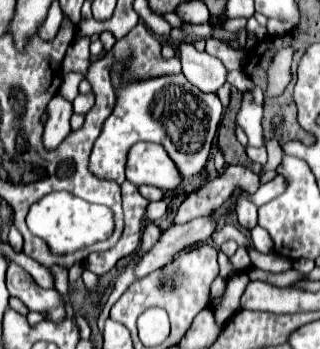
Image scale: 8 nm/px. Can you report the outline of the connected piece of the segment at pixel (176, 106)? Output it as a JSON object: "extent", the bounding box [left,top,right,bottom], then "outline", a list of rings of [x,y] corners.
{"extent":[89,74,223,184],"outline":[[[113,74],[113,86],[117,90],[117,104],[111,116],[105,120],[105,130],[97,138],[91,152],[89,166],[95,176],[123,184],[127,150],[131,150],[131,146],[141,140],[159,142],[161,146],[165,146],[183,178],[195,176],[205,168],[217,126],[223,116],[223,106],[217,94],[201,92],[199,88],[189,84],[183,74],[131,84],[123,82],[119,74]]]}

